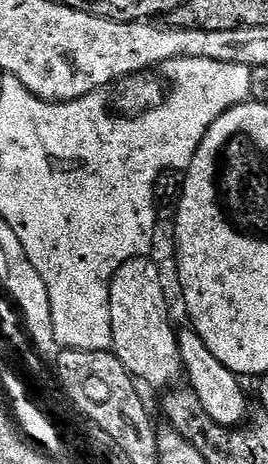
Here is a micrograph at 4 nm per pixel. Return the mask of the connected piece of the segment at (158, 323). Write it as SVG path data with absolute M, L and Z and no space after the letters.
M147 256L129 260L115 275L113 275L113 277L111 277L111 291L109 292L109 312L111 313L111 323L113 324L113 340L111 341L111 344L115 357L121 360L121 364L129 373L131 373L131 377L142 383L144 387L147 385L169 386L165 388L171 388L176 385L174 382L177 381L179 377L181 379L184 377L185 363L183 360L183 354L179 351L179 339L177 337L176 327L171 327L171 310L169 307L167 307L167 294L165 291L163 291L163 278L161 275L159 275L158 268L150 262L151 260L152 259Z

